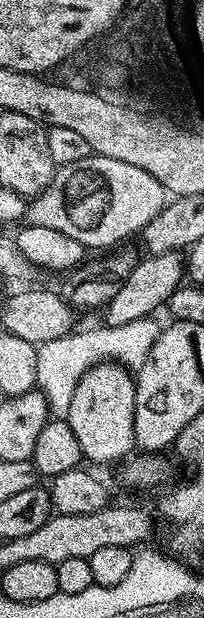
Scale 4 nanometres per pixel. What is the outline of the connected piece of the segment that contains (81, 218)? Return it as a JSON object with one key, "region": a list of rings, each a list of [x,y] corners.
{"region":[[[92,154],[77,165],[59,167],[49,186],[27,203],[26,218],[31,225],[54,228],[56,232],[70,236],[70,240],[78,240],[78,244],[89,251],[104,252],[119,247],[116,245],[126,241],[131,234],[132,237],[139,235],[144,226],[150,224],[154,216],[158,216],[165,204],[166,191],[158,180],[154,180],[154,176],[150,176],[150,172],[142,172],[142,168],[134,168],[134,164],[125,164],[123,160],[110,160],[110,156]]]}

